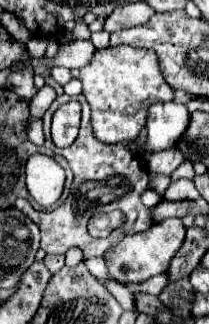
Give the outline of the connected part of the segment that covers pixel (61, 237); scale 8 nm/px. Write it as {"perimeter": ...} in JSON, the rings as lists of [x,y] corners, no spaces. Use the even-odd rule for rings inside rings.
{"perimeter":[[[60,95],[54,99],[54,103],[50,105],[50,109],[44,113],[42,117],[42,123],[44,123],[44,135],[46,135],[46,147],[60,153],[70,169],[74,171],[74,183],[72,183],[72,191],[68,193],[66,201],[54,209],[54,211],[34,211],[32,205],[22,199],[18,201],[18,209],[22,213],[26,213],[42,231],[42,241],[40,241],[40,247],[46,251],[46,253],[66,253],[68,249],[76,247],[84,253],[84,259],[90,259],[90,257],[102,257],[108,249],[112,249],[116,243],[120,243],[120,239],[128,233],[138,233],[138,231],[146,231],[148,227],[154,225],[154,219],[152,219],[152,213],[148,207],[142,205],[142,199],[140,195],[150,189],[150,179],[148,179],[148,171],[142,163],[142,159],[130,149],[130,143],[122,141],[122,143],[102,143],[94,137],[92,133],[92,127],[90,127],[90,107],[88,107],[88,101],[84,99],[84,95]],[[68,101],[78,101],[82,105],[82,125],[80,125],[80,135],[78,139],[74,141],[74,145],[70,145],[68,149],[56,149],[52,139],[50,139],[50,119],[52,119],[52,113],[62,105],[62,103],[68,103]],[[114,209],[120,209],[124,211],[126,215],[126,225],[122,225],[120,229],[116,229],[108,239],[94,239],[92,235],[88,235],[86,231],[86,223],[90,217],[94,217],[96,213],[106,213],[106,211],[114,211]]]}

